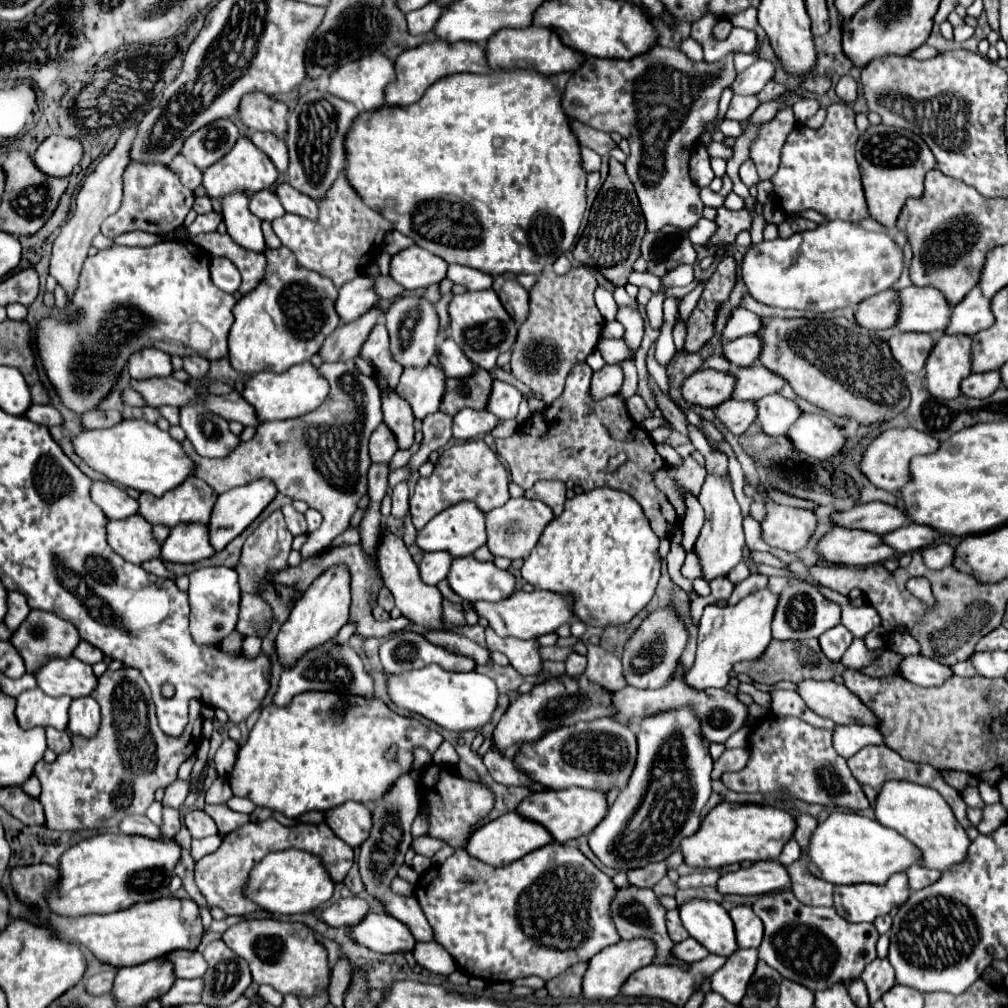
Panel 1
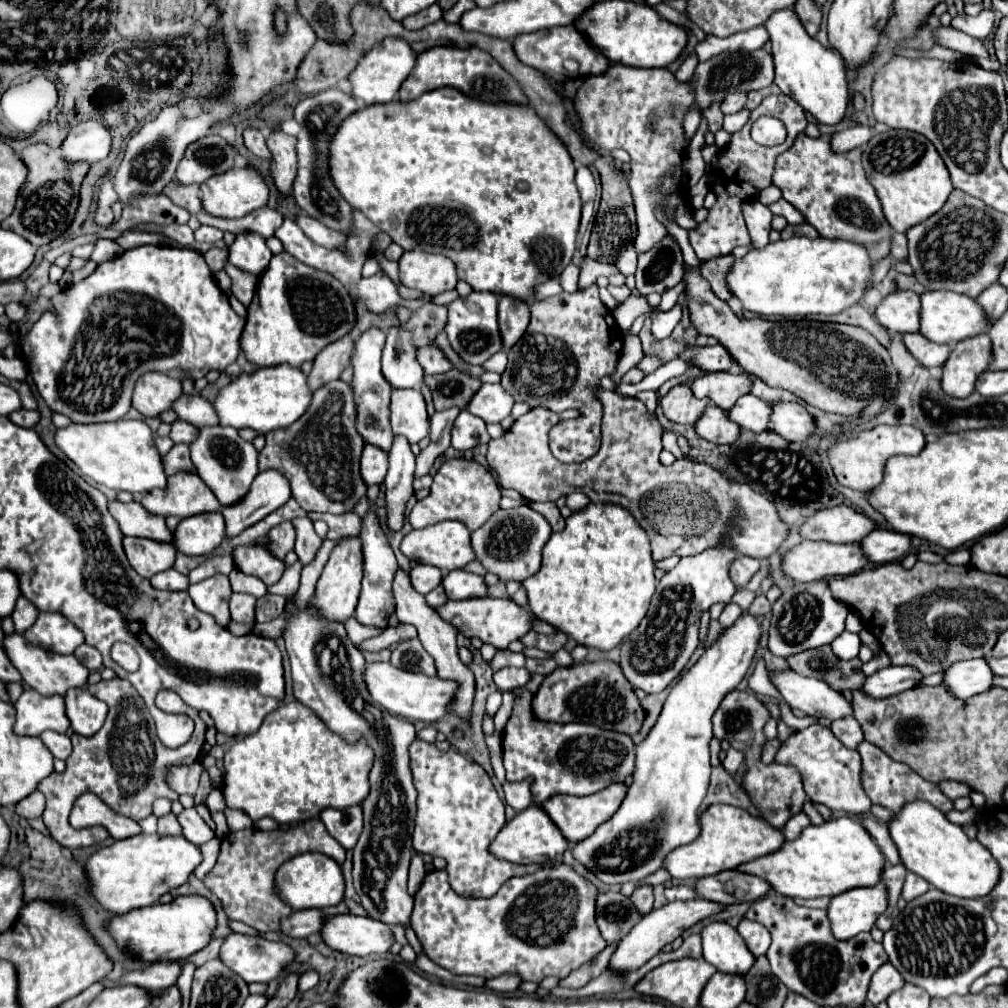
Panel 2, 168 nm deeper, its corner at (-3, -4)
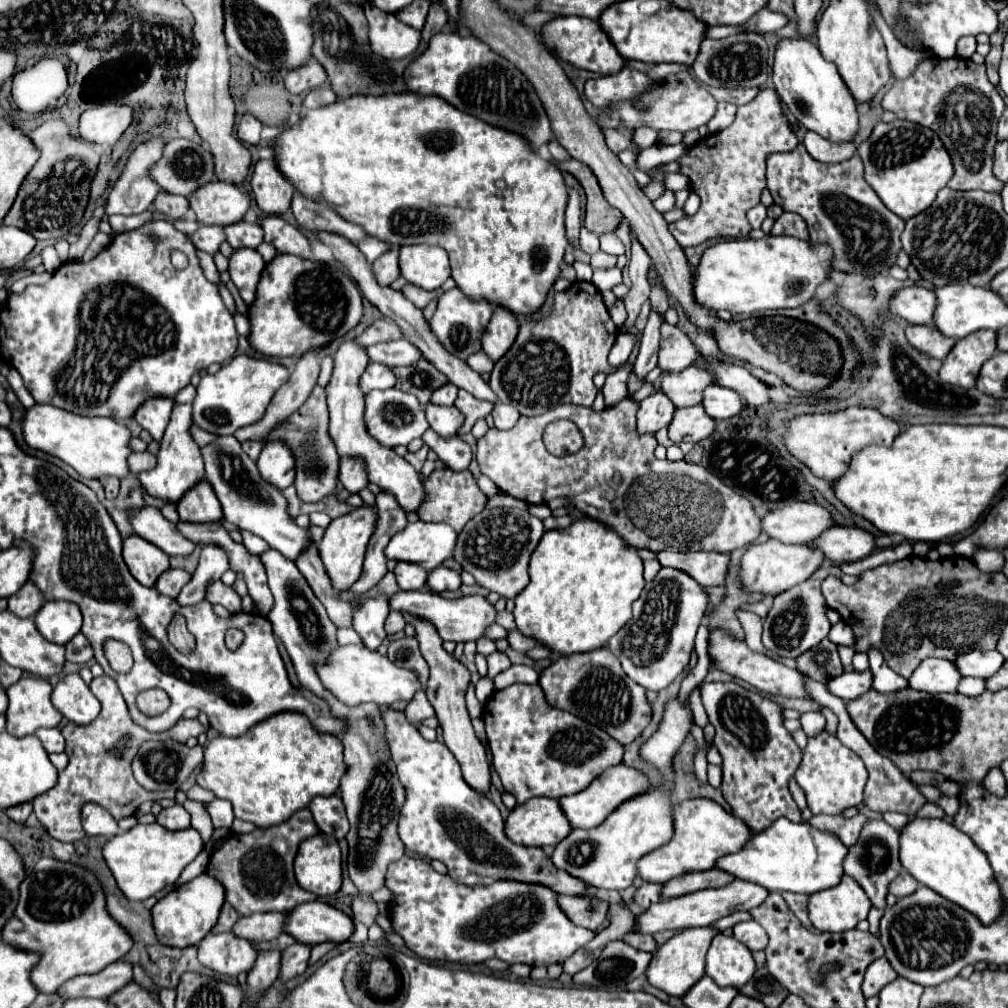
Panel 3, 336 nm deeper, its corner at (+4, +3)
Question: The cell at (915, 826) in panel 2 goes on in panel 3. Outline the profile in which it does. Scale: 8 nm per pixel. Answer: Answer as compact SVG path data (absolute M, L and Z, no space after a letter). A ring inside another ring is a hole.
M913 817L901 829L899 847L899 861L903 869L909 871L921 885L975 913L985 925L995 921L995 917L1001 913L1001 893L987 855L955 825L949 825L943 819Z

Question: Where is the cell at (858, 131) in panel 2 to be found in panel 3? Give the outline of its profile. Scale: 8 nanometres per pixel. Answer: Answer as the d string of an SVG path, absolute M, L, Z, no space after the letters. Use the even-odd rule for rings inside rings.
M807 131L803 145L813 159L823 161L823 163L841 163L841 161L853 157L853 153L855 153L853 141L835 145L835 141L829 141L829 139L825 141L825 137L821 137L819 133L813 133L813 131Z

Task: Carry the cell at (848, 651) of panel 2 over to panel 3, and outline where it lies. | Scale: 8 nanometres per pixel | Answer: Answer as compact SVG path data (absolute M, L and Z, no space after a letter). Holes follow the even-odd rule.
M839 621L837 625L831 627L831 631L829 631L829 639L831 639L835 645L845 645L845 647L853 647L853 645L855 645L853 629L847 627L843 621Z

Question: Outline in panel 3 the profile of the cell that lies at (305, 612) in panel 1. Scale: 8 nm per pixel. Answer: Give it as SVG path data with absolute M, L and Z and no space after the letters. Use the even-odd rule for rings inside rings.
M359 507L343 517L337 517L329 523L329 527L325 529L325 535L319 543L319 555L321 555L321 561L325 565L325 571L331 579L331 585L333 589L337 591L347 591L351 589L351 585L359 579L361 575L361 569L363 569L363 559L365 559L365 547L367 547L367 541L375 529L375 509L373 507Z

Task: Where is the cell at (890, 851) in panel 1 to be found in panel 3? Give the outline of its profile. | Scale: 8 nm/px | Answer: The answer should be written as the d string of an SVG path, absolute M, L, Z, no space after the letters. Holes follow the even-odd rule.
M779 819L763 833L757 833L741 851L721 857L717 867L735 875L737 879L757 883L765 889L783 887L783 891L811 895L839 885L845 875L843 859L847 853L847 845L843 845L843 841L831 831L821 831L809 823Z

